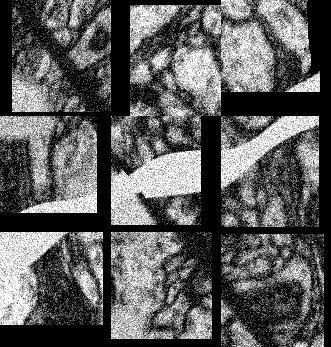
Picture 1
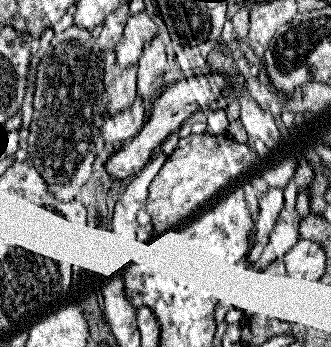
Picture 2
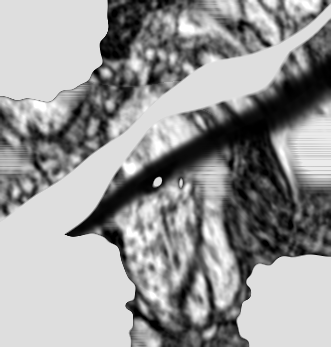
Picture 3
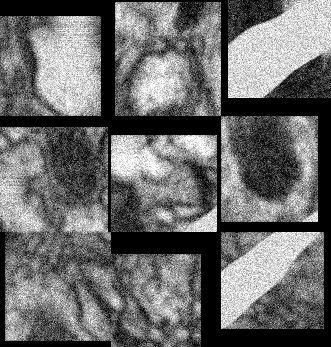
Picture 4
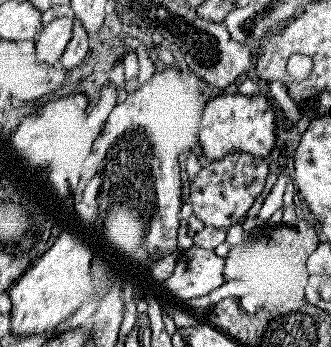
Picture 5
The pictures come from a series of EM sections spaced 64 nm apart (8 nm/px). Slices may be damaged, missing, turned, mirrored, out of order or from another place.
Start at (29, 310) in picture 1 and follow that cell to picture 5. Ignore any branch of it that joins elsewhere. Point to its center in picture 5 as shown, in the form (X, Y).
(51, 291)

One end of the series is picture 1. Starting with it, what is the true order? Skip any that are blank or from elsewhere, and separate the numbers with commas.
1, 2, 3, 4, 5

